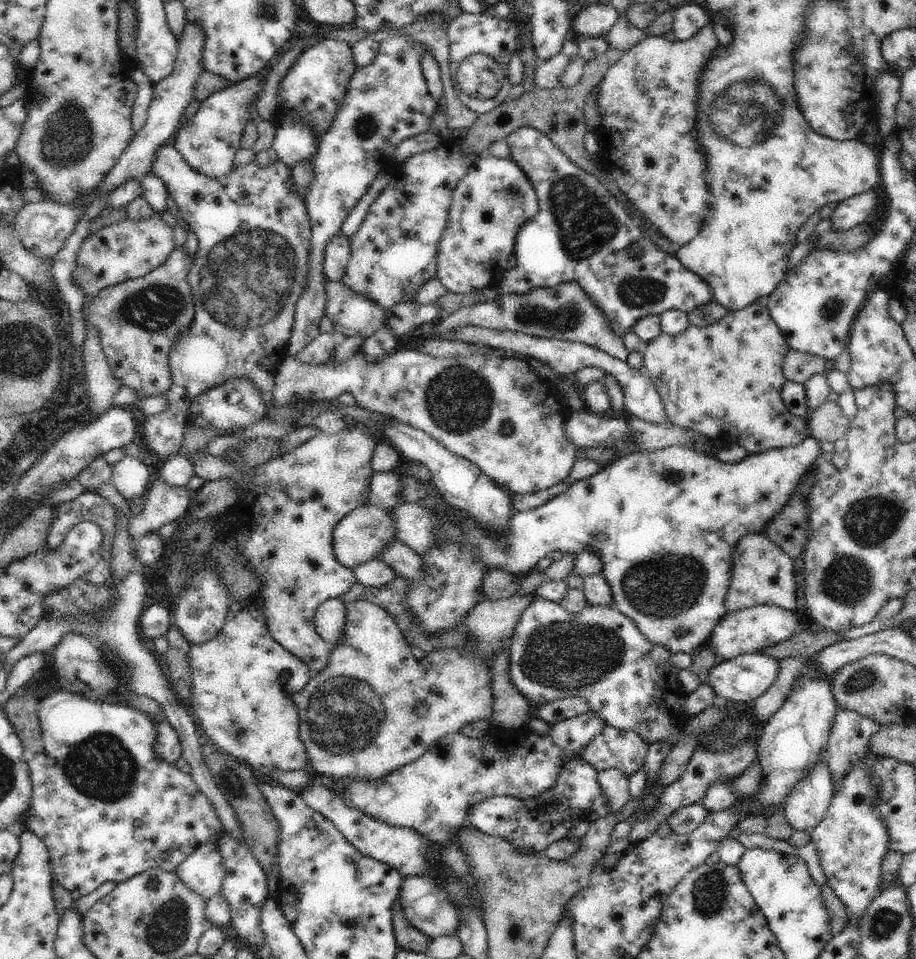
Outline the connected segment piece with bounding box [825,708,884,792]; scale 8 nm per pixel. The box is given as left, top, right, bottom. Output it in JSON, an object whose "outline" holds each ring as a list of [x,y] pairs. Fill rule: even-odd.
{"outline":[[[838,708],[830,728],[825,759],[832,772],[834,792],[840,788],[844,776],[850,772],[852,764],[866,758],[869,741],[884,725],[876,720],[860,716],[858,712]]]}

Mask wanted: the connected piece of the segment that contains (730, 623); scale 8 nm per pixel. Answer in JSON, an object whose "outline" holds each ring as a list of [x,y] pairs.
{"outline":[[[759,605],[726,614],[714,628],[705,647],[710,648],[713,654],[724,658],[723,661],[728,661],[742,654],[768,650],[768,646],[776,646],[779,642],[790,639],[798,630],[800,630],[800,624],[794,611],[775,605]]]}

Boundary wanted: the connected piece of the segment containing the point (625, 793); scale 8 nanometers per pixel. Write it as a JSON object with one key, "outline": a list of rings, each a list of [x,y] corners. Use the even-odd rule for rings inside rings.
{"outline":[[[608,768],[608,770],[598,771],[597,778],[600,788],[602,788],[602,794],[608,802],[608,813],[620,812],[626,806],[626,802],[631,800],[629,777],[622,770]]]}

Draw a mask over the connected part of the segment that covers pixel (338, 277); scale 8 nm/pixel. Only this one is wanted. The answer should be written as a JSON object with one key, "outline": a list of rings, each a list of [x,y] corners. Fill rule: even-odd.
{"outline":[[[334,236],[324,252],[324,274],[328,282],[342,282],[346,276],[346,268],[351,258],[351,247],[349,240],[342,236]]]}

